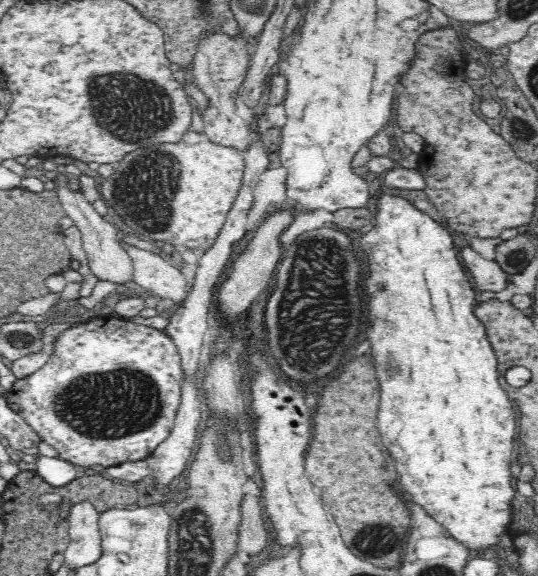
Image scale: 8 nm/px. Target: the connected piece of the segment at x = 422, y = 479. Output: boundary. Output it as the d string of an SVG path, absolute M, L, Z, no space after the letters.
M383 192L378 194L377 197L372 200L376 203L376 206L374 206L375 217L373 217L373 221L370 223L372 224L372 229L370 229L368 233L354 234L355 240L353 242L355 242L356 245L360 245L360 249L362 249L362 253L364 253L364 257L366 257L366 263L368 263L368 277L364 277L364 281L366 281L366 283L364 283L364 293L368 295L366 309L370 309L370 311L366 311L366 313L368 313L368 315L366 315L366 325L368 325L368 329L366 329L366 337L372 341L372 343L370 343L370 347L372 347L372 361L374 361L374 371L376 371L378 385L380 385L378 431L380 431L380 435L382 435L382 441L384 441L386 449L390 451L392 459L396 461L398 475L400 475L400 479L402 479L402 485L404 485L404 489L406 489L405 495L411 498L411 501L414 501L416 504L424 507L426 514L428 514L428 516L432 516L440 525L443 525L447 531L450 532L451 537L457 539L462 545L468 548L471 547L477 554L480 550L480 547L496 547L496 545L500 543L500 535L507 532L507 528L511 522L512 511L510 509L510 501L512 501L512 497L514 497L514 487L512 487L512 477L510 477L510 455L512 455L512 449L514 449L514 435L516 435L516 413L514 413L514 409L512 409L512 400L508 397L508 395L506 395L505 389L502 387L501 381L499 380L499 360L497 359L497 355L494 351L491 341L487 338L485 325L476 317L476 314L474 313L474 310L478 305L478 302L475 299L478 295L478 291L474 289L473 284L468 280L468 275L466 275L466 271L464 271L465 269L462 267L460 259L458 259L458 253L456 253L456 247L450 233L448 233L444 227L440 226L440 224L438 224L438 222L436 222L432 217L428 216L428 214L416 208L416 206L414 206L414 204L412 204L412 202L410 202L410 200L407 198Z

